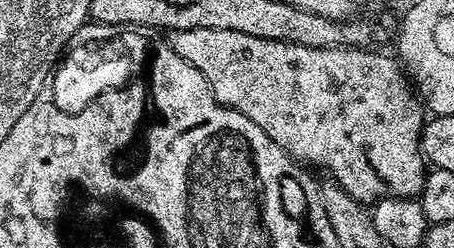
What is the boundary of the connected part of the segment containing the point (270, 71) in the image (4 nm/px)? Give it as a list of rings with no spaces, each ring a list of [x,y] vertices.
[[[191,28],[190,30],[175,30],[168,35],[169,45],[175,48],[183,60],[187,60],[209,81],[209,86],[213,90],[213,95],[220,100],[224,106],[230,106],[232,110],[237,110],[243,116],[247,116],[279,148],[289,155],[290,159],[298,163],[310,162],[313,166],[325,166],[325,170],[332,181],[338,182],[351,197],[362,204],[372,204],[381,198],[412,198],[416,199],[421,190],[425,187],[425,177],[427,175],[427,159],[421,152],[421,132],[423,129],[423,117],[421,118],[422,103],[418,95],[411,89],[410,79],[404,69],[399,65],[396,57],[388,58],[385,54],[372,54],[369,48],[350,48],[348,46],[336,46],[335,48],[311,48],[303,44],[294,42],[284,42],[283,40],[271,40],[260,38],[259,36],[247,36],[247,32],[235,32],[234,30],[224,30],[223,28]]]

